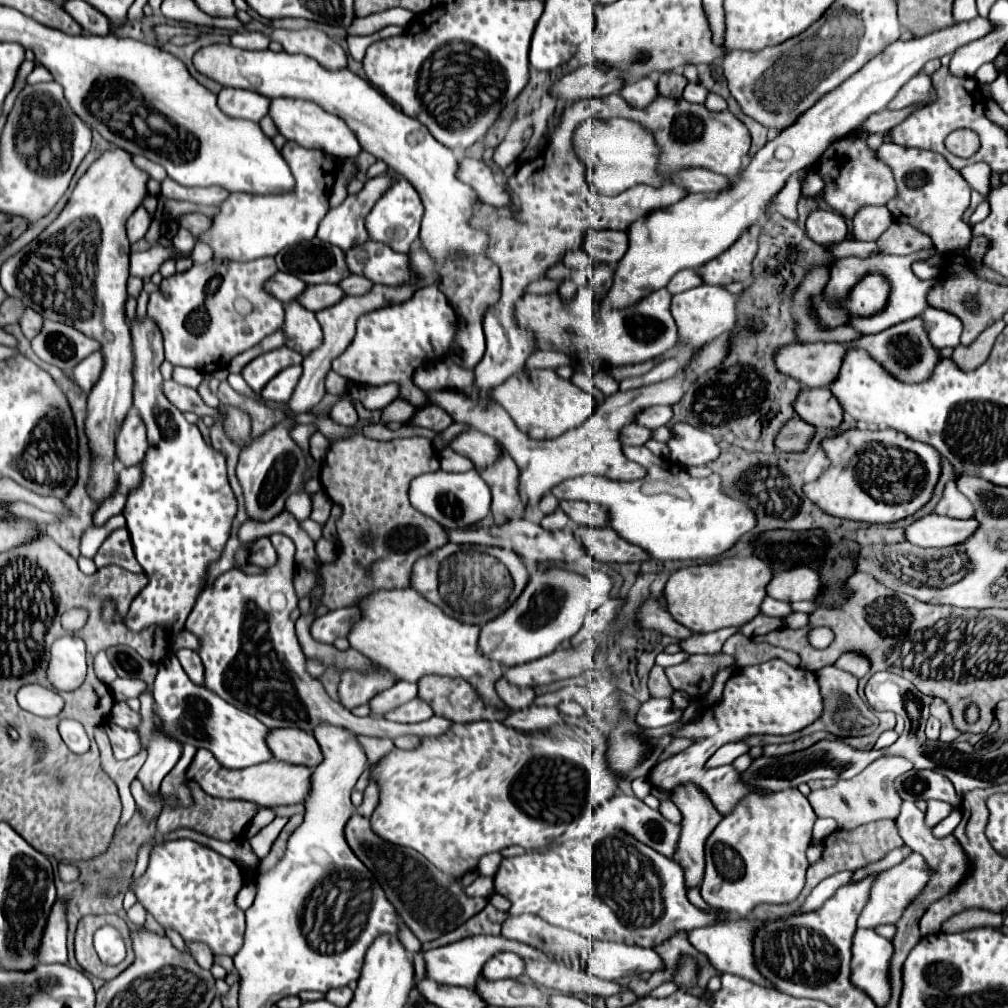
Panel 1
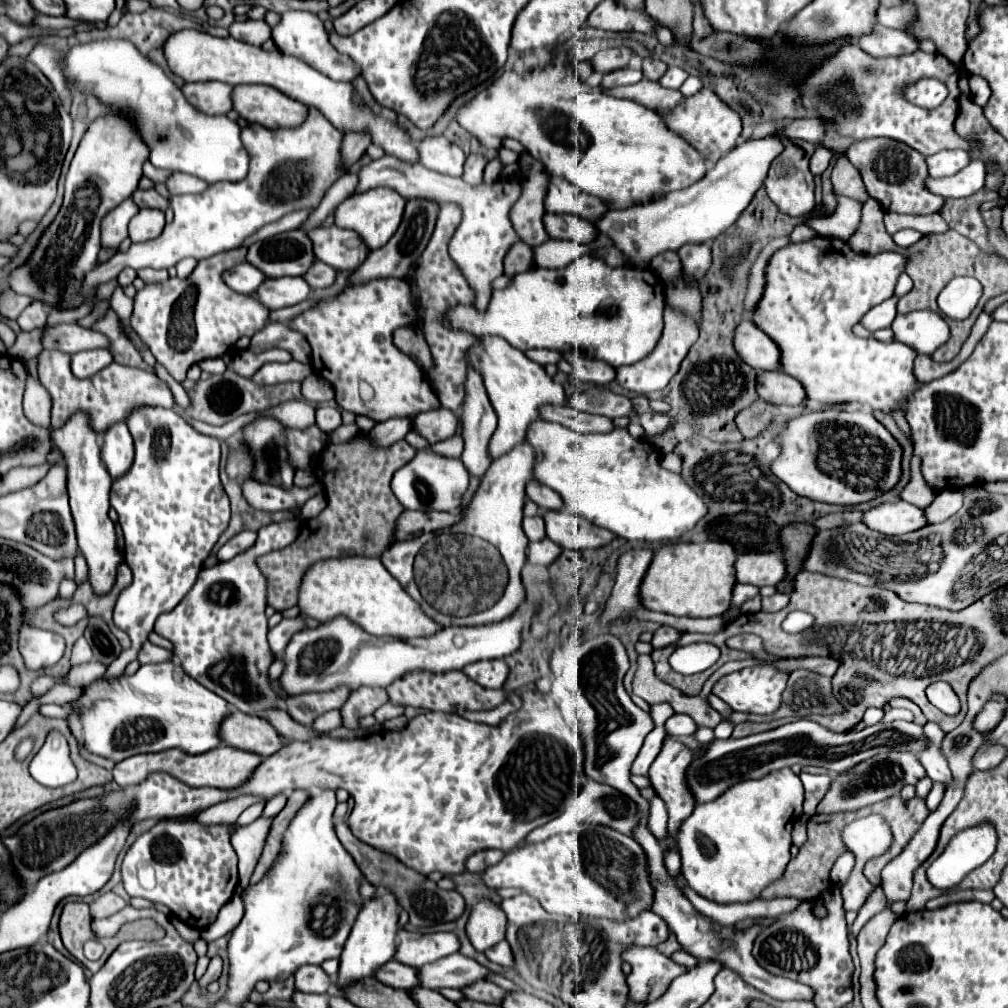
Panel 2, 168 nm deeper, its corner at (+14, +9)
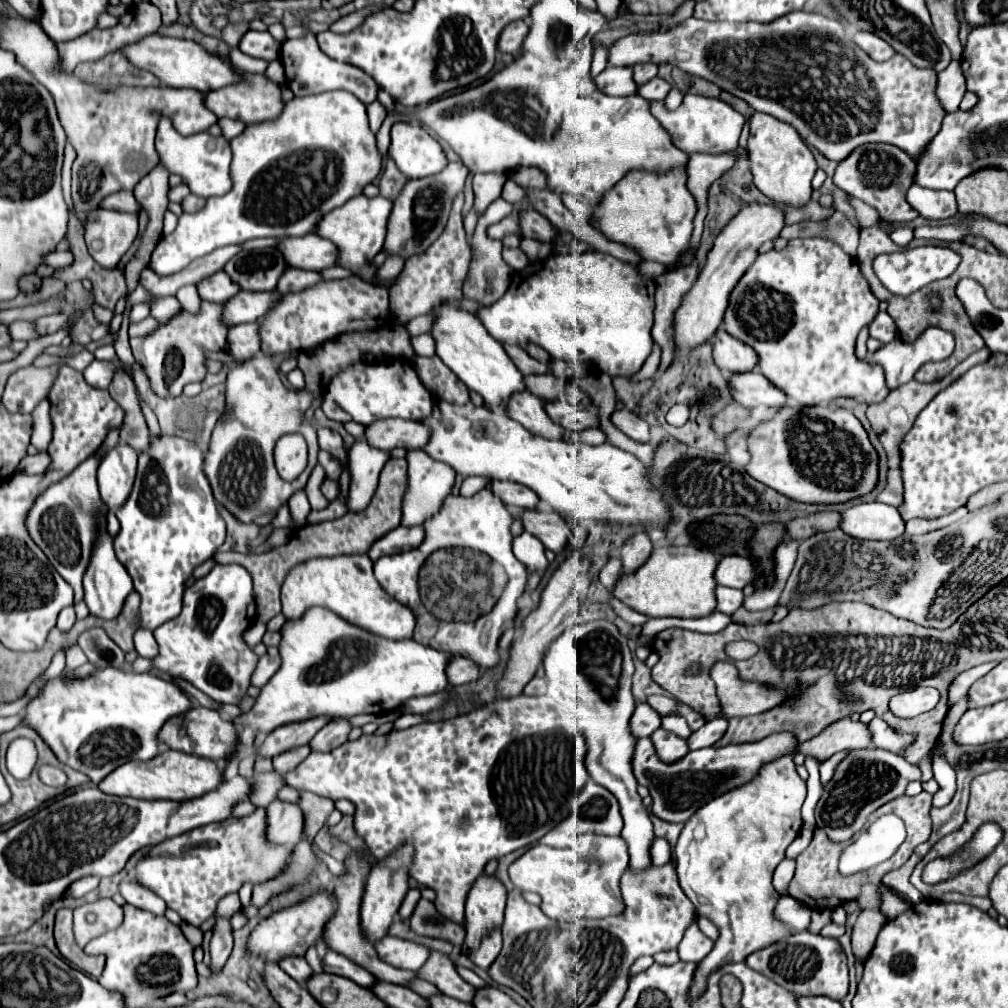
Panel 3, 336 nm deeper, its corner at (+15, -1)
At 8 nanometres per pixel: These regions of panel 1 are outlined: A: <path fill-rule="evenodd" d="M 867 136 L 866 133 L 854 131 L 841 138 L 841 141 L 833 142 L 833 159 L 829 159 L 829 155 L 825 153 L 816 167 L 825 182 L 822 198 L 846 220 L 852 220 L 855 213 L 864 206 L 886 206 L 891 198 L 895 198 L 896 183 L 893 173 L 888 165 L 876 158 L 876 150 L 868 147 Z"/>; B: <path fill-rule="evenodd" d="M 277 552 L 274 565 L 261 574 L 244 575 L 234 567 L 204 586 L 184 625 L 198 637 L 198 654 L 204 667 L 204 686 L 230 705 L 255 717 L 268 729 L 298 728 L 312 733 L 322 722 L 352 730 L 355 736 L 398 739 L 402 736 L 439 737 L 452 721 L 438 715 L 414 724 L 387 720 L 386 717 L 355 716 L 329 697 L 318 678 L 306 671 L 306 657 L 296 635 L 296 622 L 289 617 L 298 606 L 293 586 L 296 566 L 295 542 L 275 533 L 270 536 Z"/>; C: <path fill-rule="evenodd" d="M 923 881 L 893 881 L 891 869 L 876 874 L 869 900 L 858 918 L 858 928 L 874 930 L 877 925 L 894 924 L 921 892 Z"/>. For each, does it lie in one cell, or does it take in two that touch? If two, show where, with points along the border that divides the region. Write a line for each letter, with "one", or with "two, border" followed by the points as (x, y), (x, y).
A: one
B: one
C: one

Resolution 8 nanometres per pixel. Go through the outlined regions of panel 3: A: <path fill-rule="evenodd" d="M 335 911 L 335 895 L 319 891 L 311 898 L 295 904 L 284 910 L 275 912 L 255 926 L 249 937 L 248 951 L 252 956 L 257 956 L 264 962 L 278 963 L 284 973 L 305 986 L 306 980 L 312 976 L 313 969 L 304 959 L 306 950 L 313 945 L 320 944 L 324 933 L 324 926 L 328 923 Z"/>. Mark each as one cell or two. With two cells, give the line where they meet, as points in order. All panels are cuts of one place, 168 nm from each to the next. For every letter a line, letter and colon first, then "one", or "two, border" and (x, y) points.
A: two, border (302, 957), (298, 955), (285, 955), (276, 962)

